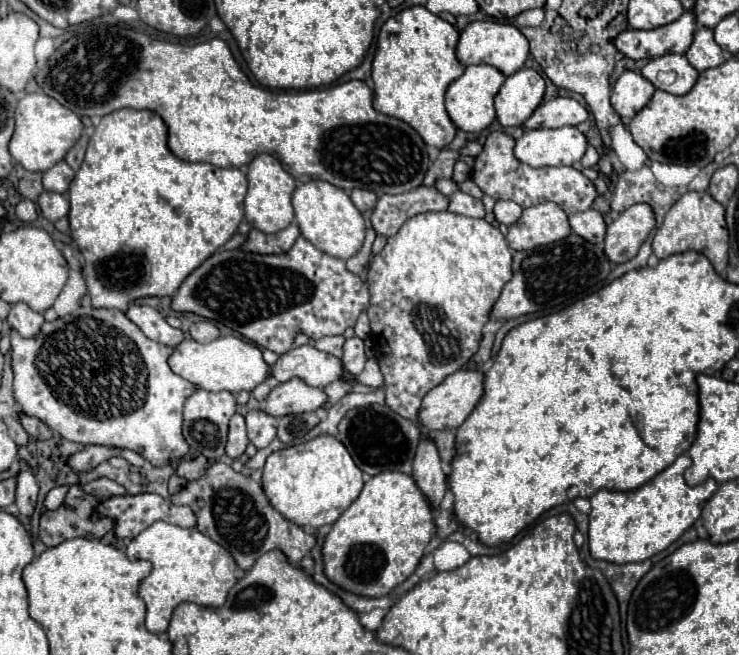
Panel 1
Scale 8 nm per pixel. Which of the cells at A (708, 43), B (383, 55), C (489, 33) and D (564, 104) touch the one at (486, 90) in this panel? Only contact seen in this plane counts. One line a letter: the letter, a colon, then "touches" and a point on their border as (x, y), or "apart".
A: apart
B: touches (444, 100)
C: touches (488, 64)
D: apart

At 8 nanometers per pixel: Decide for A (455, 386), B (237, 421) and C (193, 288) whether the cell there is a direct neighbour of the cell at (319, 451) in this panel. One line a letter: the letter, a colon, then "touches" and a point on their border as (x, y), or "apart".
A: apart
B: apart
C: apart

